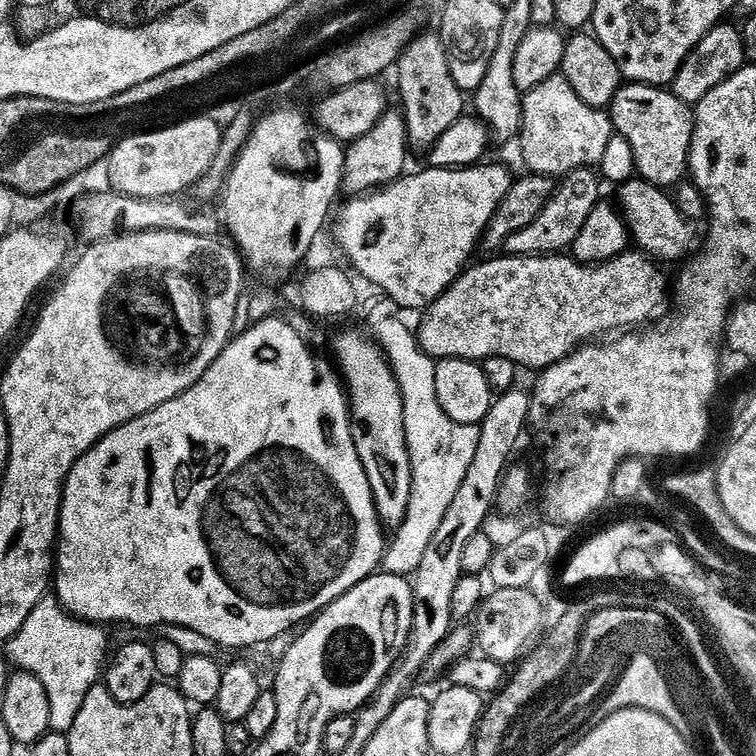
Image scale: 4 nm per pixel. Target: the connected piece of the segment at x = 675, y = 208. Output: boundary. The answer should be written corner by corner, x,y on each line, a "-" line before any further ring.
633,178
619,185
618,192
620,192
619,211
627,225
631,243
639,251
661,261
680,259
683,261
693,255
692,243
696,240
696,232
688,225
687,218
680,213
679,206
668,197
671,195
665,189
656,188
644,180

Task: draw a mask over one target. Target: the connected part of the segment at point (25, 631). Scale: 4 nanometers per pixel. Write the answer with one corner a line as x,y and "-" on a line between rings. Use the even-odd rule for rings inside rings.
45,598
30,610
30,618
22,622
22,630
7,641
7,659
17,669
34,674
46,686
46,698
50,698
49,729
67,733
74,726
74,718
86,702
86,694
97,687
106,664
108,636
103,627
80,620
61,606
55,598

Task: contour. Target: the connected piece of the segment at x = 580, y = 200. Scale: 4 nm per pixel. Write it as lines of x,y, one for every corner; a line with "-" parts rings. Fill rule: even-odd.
591,167
580,168
563,177
564,185
557,187
552,193
550,202
526,226
526,230
518,230
518,234
510,234
510,238
504,243
503,251
513,256
534,256
537,254
564,254
572,247
572,243
578,238
582,226
594,210
597,203
602,200
600,184
602,180

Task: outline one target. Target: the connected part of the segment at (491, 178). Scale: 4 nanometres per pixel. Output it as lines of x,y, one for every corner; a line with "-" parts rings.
477,164
472,167
456,167
456,168
438,168
428,166
425,172
420,172
417,176
411,174
405,175
403,178
396,180
392,184
386,184
382,188
375,189
367,194
357,195
344,209
340,212
340,217
336,220
336,240
344,247
344,252
348,255
348,260
365,276
368,284
377,283
382,286
385,297
392,299
394,303
401,304
404,308
420,308
427,309
429,304
433,304
447,288
454,283
460,276
467,264
473,259
471,258
476,246
481,245
483,234
489,226
489,222
493,220
494,214
497,213
498,206
502,204
502,199
506,198
506,194
512,189
514,176
511,176
508,169
498,164

